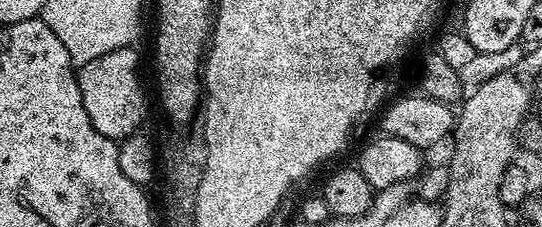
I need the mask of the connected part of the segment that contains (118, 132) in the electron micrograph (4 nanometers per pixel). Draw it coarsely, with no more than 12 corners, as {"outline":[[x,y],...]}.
{"outline":[[134,46],[77,71],[88,120],[115,140],[146,118]]}

